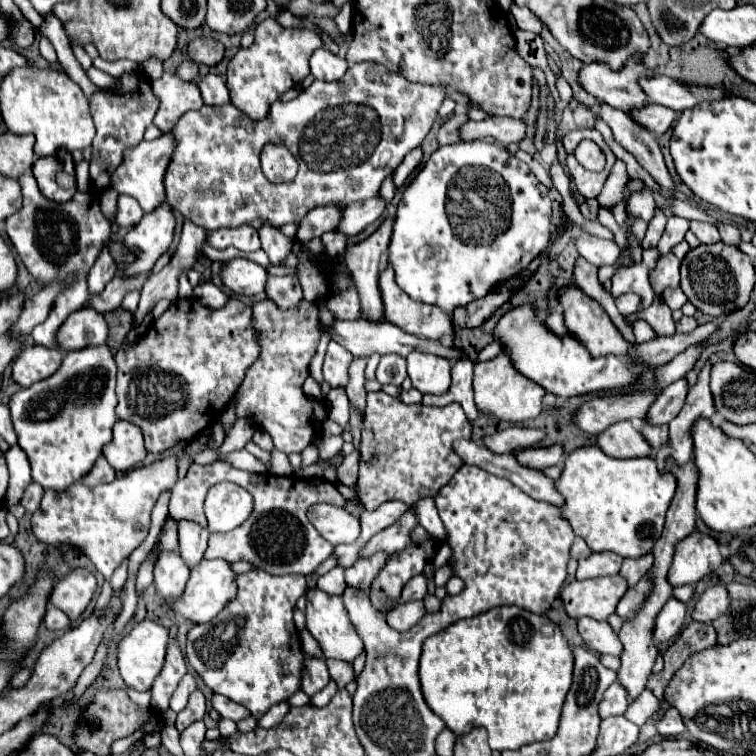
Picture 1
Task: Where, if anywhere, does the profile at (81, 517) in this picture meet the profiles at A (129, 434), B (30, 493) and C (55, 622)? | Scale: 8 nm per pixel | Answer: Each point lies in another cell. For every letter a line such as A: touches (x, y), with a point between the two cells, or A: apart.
A: touches (133, 467)
B: touches (39, 503)
C: apart

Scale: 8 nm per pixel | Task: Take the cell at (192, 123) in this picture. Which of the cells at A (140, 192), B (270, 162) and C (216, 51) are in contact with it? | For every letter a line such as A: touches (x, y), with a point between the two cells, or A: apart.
A: touches (168, 164)
B: touches (291, 154)
C: apart

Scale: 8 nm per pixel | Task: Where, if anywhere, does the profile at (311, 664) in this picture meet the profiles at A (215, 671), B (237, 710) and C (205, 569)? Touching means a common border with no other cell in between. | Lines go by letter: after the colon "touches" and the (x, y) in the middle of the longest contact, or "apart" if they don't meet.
A: touches (301, 671)
B: apart
C: apart

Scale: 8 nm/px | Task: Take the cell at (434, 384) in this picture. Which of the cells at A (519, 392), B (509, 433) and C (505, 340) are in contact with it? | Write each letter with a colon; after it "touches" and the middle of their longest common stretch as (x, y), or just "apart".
A: apart
B: apart
C: apart

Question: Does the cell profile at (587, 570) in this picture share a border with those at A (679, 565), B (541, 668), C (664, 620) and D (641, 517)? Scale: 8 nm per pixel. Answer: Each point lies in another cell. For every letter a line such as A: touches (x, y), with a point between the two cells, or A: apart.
A: apart
B: apart
C: apart
D: touches (609, 550)

